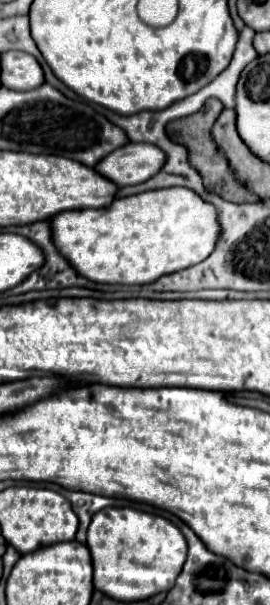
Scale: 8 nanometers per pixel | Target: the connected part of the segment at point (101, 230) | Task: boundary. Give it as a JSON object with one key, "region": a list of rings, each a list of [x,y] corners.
{"region":[[[170,187],[114,199],[104,209],[78,209],[58,213],[50,219],[50,231],[58,253],[74,267],[78,275],[96,283],[144,285],[154,283],[162,275],[204,261],[214,251],[216,239],[220,235],[220,225],[216,219],[216,209],[210,203],[202,201],[194,191],[186,187]]]}

